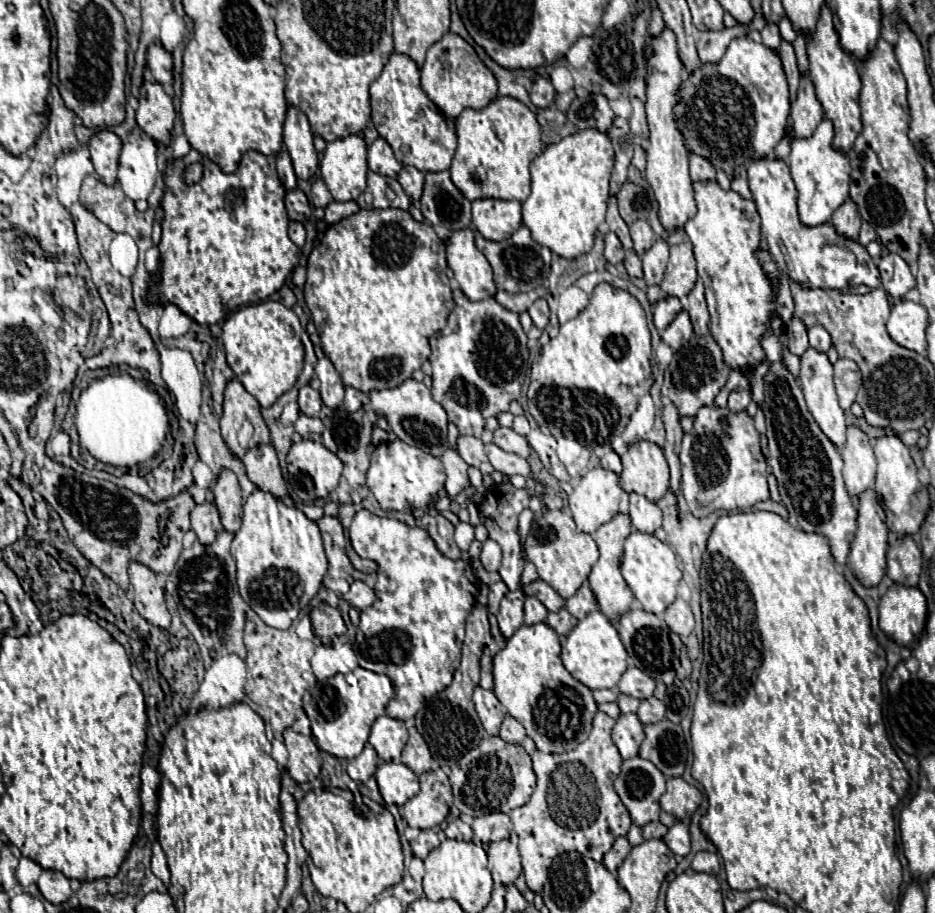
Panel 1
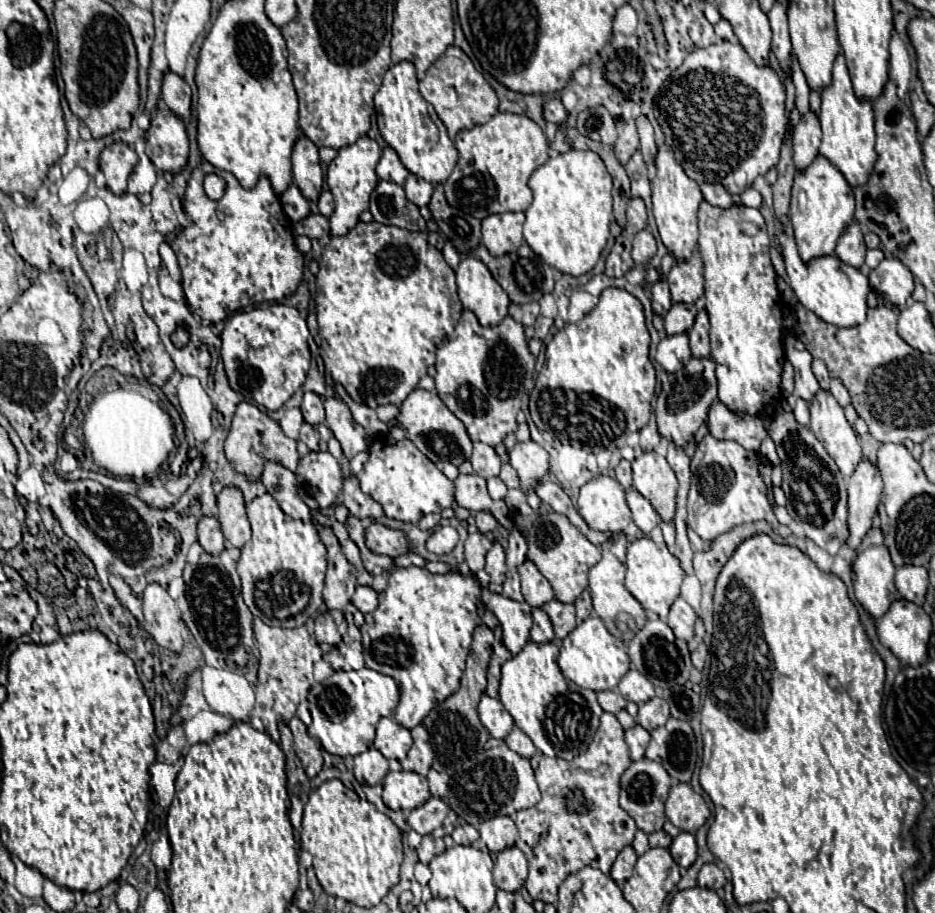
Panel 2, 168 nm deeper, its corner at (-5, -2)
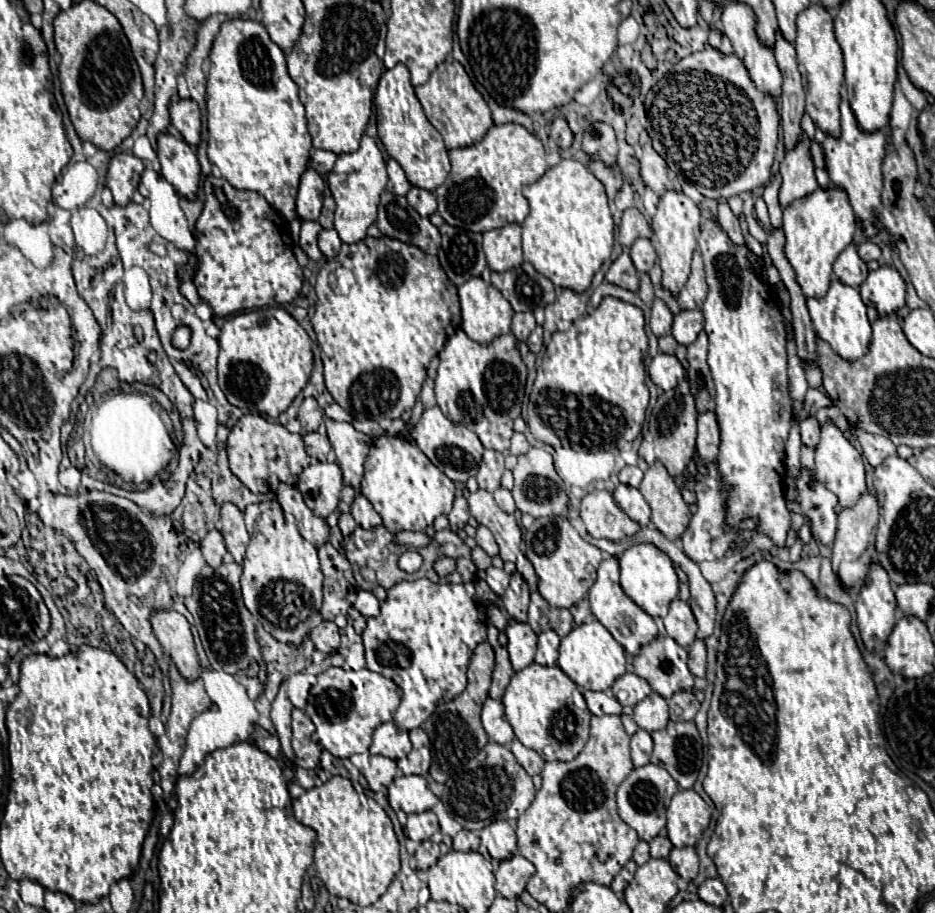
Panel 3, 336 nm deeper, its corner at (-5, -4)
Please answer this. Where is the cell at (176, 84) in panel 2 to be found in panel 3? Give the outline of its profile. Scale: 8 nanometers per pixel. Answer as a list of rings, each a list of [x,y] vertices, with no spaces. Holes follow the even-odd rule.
[[[173,101],[171,105],[171,123],[181,133],[181,137],[191,145],[199,147],[201,143],[201,111],[195,101]]]

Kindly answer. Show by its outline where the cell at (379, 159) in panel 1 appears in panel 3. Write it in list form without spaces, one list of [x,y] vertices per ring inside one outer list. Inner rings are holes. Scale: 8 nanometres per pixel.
[[[389,159],[387,163],[387,173],[389,173],[389,185],[387,185],[387,191],[395,193],[395,195],[407,195],[407,191],[411,189],[411,183],[407,181],[403,169],[399,167],[397,161]]]

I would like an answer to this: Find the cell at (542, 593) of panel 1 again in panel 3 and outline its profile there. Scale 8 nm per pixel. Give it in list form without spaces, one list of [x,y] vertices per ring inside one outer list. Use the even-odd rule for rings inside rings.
[[[485,489],[471,493],[467,501],[469,501],[469,509],[471,509],[471,515],[475,517],[475,521],[493,533],[497,545],[501,547],[501,553],[499,553],[501,559],[513,561],[517,565],[519,573],[523,575],[523,579],[527,581],[527,585],[531,589],[537,589],[537,575],[533,573],[533,565],[523,557],[523,553],[519,549],[521,529],[519,529],[515,517],[501,511],[499,505],[495,503],[493,495]]]

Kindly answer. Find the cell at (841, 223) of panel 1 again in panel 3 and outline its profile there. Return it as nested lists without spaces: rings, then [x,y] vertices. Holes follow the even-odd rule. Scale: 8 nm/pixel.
[[[851,243],[835,261],[833,265],[833,275],[849,287],[859,289],[859,285],[865,281],[867,277],[867,265],[865,261],[861,261],[861,257],[857,257],[857,247]]]

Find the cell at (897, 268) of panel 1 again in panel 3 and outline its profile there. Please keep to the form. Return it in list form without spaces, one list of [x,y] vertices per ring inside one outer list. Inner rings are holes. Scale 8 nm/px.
[[[891,267],[871,271],[859,289],[863,303],[867,307],[875,307],[881,317],[905,307],[905,281]]]

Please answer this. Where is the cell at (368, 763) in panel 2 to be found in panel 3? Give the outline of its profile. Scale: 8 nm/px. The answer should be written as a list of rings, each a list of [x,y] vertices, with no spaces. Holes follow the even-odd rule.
[[[371,755],[369,769],[362,771],[369,787],[373,791],[383,791],[397,775],[397,763],[393,759],[387,759],[383,755]]]

